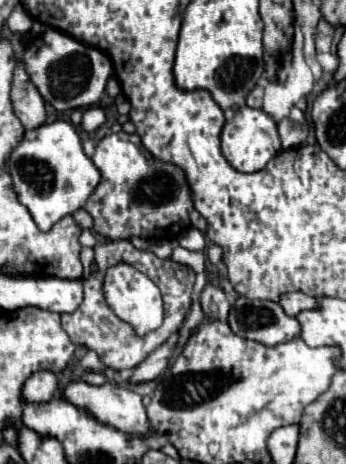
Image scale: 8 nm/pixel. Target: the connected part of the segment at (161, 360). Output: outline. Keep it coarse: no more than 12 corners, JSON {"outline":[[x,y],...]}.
{"outline":[[161,344],[131,374],[129,384],[157,380],[173,346]]}

